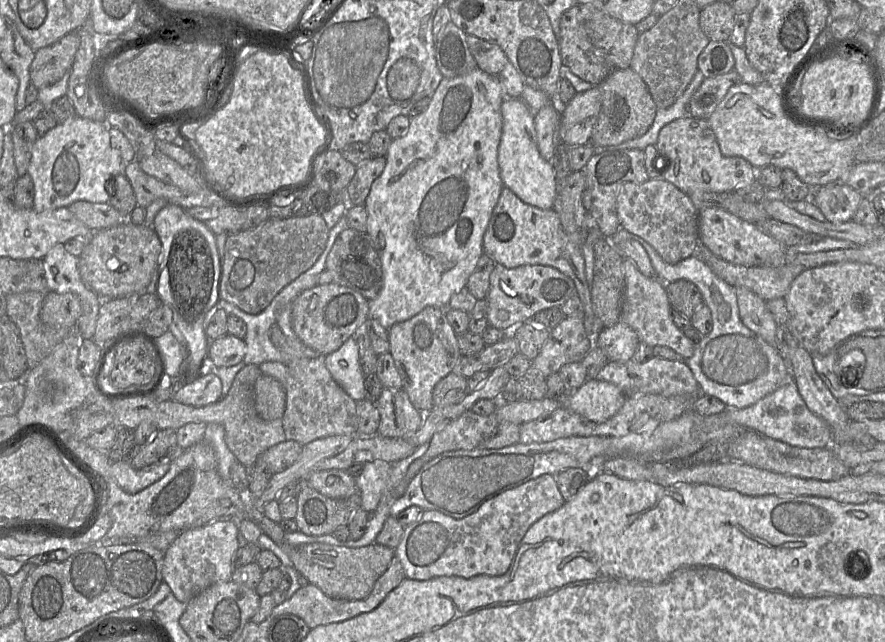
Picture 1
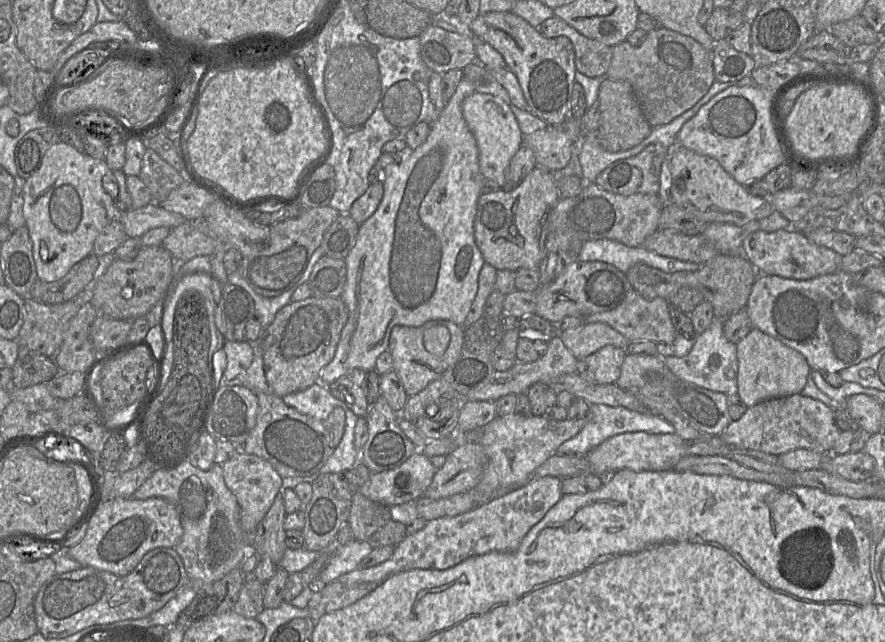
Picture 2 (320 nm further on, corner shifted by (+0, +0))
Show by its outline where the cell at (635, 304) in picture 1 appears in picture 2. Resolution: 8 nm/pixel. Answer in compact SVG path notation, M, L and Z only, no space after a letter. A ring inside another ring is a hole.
M631 289L624 301L616 308L598 312L583 317L583 323L603 322L625 336L629 342L635 340L650 340L656 343L673 344L676 336L669 316L669 302L667 299L657 297L646 299Z

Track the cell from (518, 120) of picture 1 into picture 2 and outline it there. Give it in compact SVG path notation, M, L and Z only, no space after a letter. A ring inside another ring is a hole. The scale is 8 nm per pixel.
M474 92L463 100L462 113L478 146L481 174L486 180L494 181L499 187L503 187L505 171L524 139L514 113L501 98L479 92Z

